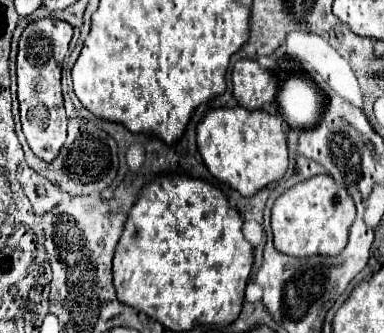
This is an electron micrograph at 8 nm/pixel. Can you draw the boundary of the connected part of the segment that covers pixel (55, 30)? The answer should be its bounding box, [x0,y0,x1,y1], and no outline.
[17,19,73,163]

